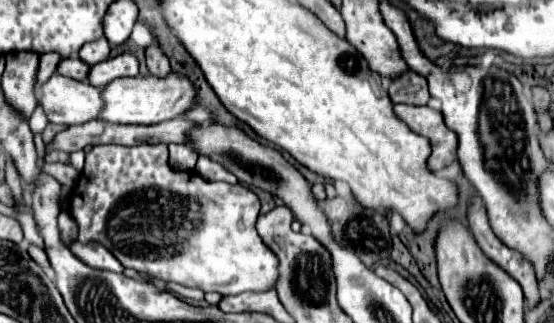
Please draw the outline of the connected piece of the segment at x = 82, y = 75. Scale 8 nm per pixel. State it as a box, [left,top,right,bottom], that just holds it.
[56,56,90,80]

